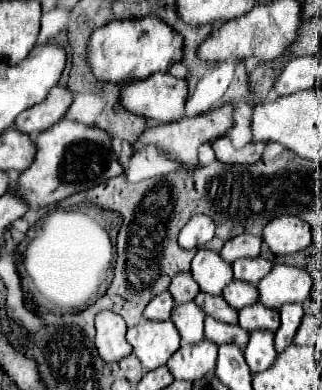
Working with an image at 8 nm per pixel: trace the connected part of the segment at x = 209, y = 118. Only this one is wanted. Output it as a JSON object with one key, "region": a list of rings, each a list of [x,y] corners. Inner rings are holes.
{"region":[[[225,104],[219,110],[211,110],[207,114],[195,116],[195,118],[183,118],[183,120],[175,120],[169,124],[157,124],[153,128],[147,128],[137,142],[133,144],[133,152],[141,152],[147,146],[157,146],[159,150],[163,150],[165,154],[173,156],[175,162],[179,162],[181,166],[195,166],[197,164],[197,150],[201,144],[205,142],[213,142],[215,138],[227,134],[229,126],[233,124],[233,108],[229,104]]]}

